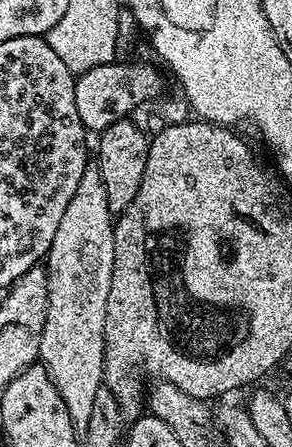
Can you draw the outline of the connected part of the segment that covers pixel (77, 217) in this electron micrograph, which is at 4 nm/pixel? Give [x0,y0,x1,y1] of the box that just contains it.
[39,164,115,430]

